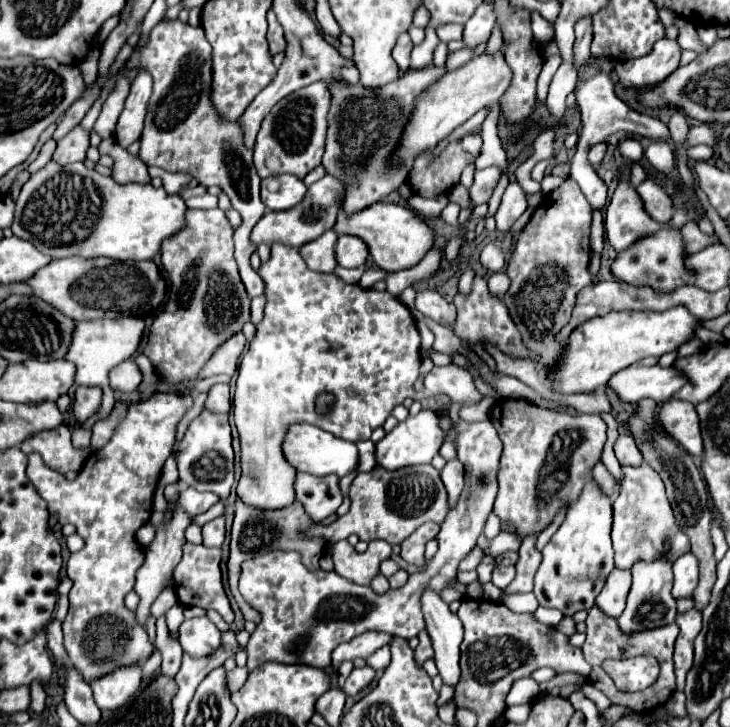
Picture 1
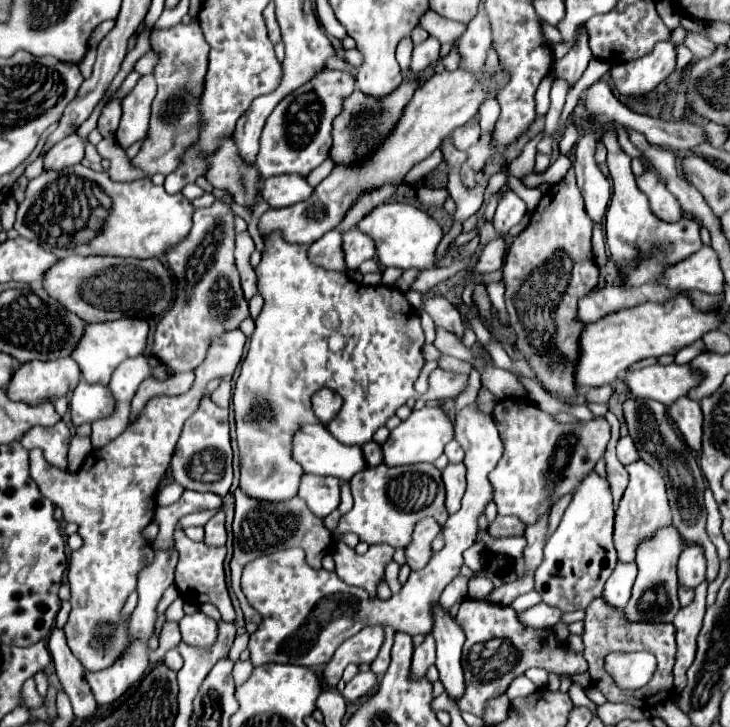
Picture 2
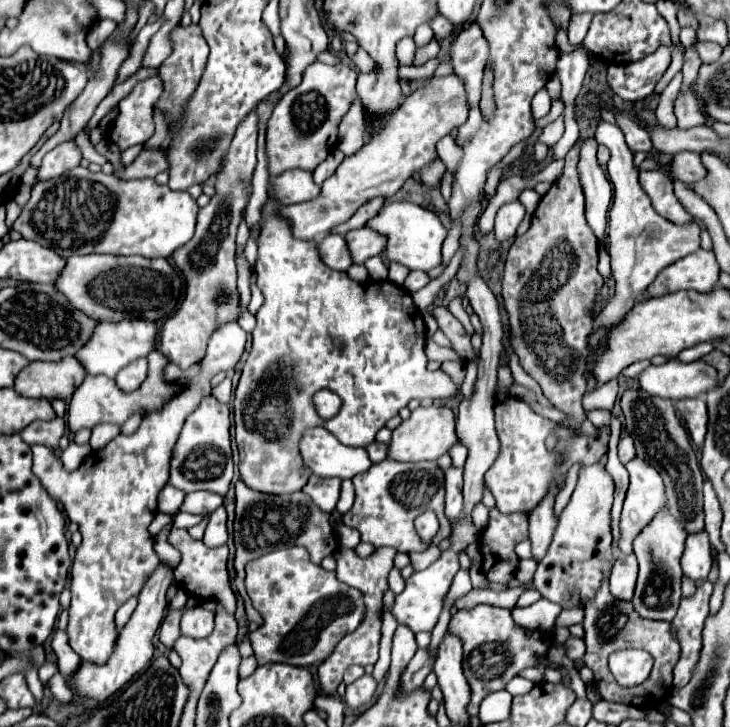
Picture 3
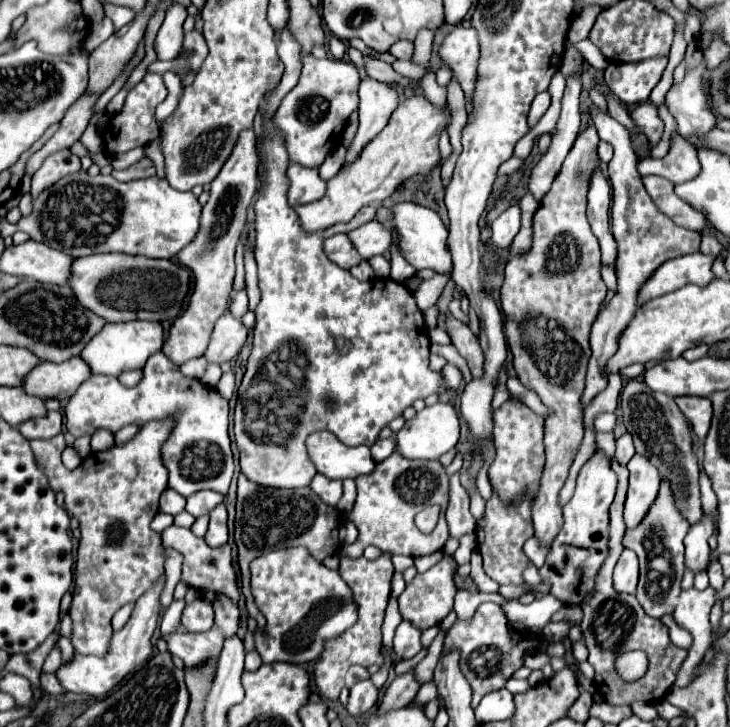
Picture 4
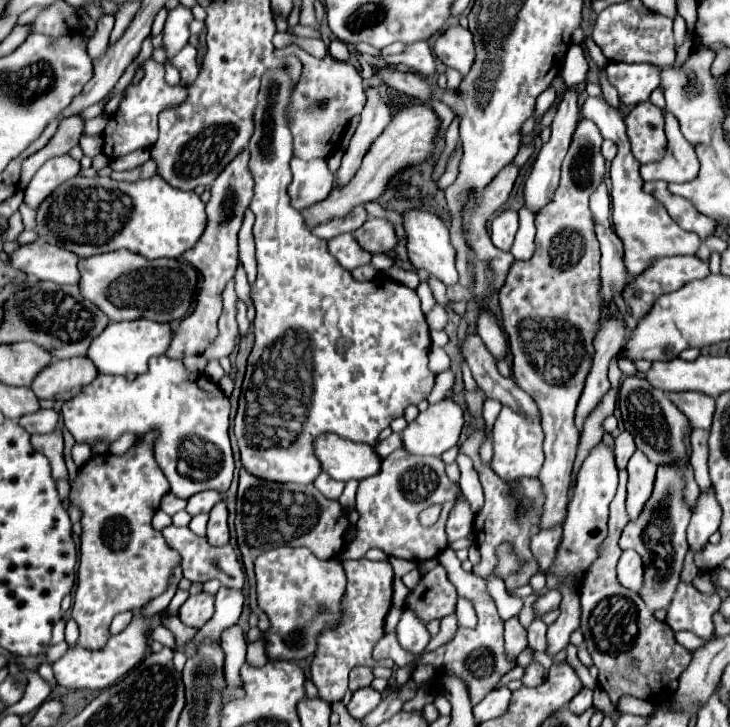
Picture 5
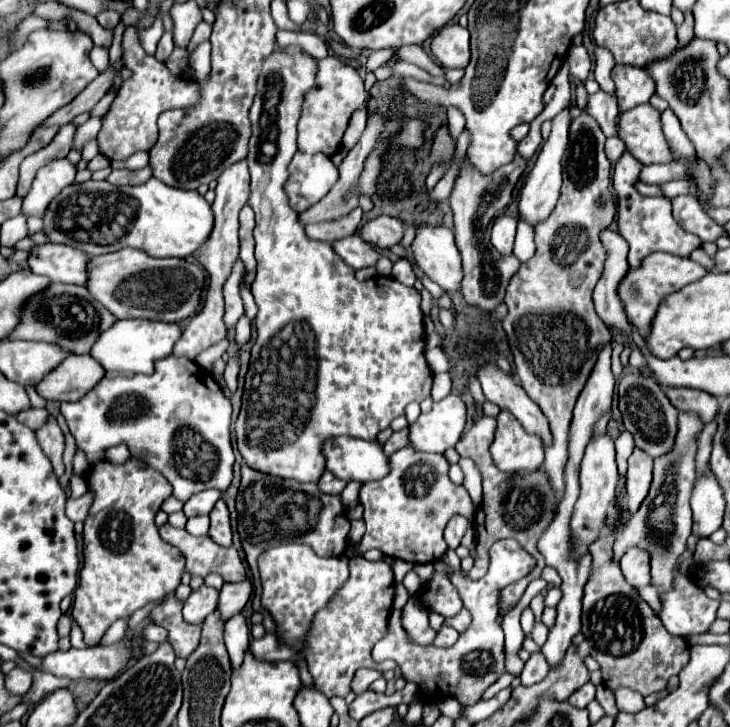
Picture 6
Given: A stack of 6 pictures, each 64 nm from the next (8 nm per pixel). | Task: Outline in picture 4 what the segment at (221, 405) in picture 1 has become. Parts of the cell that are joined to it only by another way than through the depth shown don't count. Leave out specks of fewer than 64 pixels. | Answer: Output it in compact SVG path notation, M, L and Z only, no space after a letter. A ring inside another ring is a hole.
M232 372L222 374L220 382L216 384L216 392L220 392L220 396L224 396L226 400L230 400L230 396L234 392L234 374Z

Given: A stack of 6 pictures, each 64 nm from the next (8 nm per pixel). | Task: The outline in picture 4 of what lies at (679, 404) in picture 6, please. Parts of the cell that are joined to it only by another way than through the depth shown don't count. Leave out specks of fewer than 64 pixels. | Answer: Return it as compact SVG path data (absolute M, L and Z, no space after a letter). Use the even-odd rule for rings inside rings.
M680 396L674 398L680 412L684 412L686 420L690 422L696 438L702 442L708 434L710 428L710 418L712 418L712 404L708 398L698 398L698 396Z

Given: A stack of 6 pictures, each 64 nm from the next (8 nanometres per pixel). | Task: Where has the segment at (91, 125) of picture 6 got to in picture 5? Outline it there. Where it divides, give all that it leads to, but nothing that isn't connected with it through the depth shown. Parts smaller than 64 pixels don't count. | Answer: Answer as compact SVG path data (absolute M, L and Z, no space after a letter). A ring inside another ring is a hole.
M100 114L100 116L92 118L92 120L86 120L84 134L100 134L106 128L106 122L108 122L108 116L106 114Z

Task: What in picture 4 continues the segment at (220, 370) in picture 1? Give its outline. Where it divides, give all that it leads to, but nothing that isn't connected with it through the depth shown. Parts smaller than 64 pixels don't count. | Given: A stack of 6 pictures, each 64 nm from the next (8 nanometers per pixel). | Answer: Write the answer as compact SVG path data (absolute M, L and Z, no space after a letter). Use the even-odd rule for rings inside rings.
M226 312L216 322L210 346L204 354L206 360L210 364L218 364L218 366L224 362L232 362L240 354L240 350L246 342L246 336L248 336L248 330L236 318L232 318L230 312ZM168 416L162 420L150 420L136 436L124 444L116 444L106 452L90 452L86 462L82 462L76 470L66 470L61 460L61 453L67 447L63 433L52 440L32 440L32 452L36 456L38 468L46 474L48 484L54 492L64 494L64 504L70 516L80 522L80 546L74 568L74 590L72 590L72 646L80 654L104 656L108 650L108 640L112 638L112 616L118 608L128 602L134 602L140 594L144 594L152 582L164 572L164 556L162 556L162 540L160 534L150 528L152 518L158 514L158 498L168 488L168 470L164 468L164 460L160 456L160 448L166 444L172 428L176 424L176 416Z

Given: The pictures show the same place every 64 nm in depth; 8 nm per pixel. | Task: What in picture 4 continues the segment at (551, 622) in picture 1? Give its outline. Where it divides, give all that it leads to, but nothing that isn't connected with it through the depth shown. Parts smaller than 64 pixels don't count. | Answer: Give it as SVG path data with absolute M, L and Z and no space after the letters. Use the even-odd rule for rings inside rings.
M544 594L536 598L532 604L524 606L518 600L510 600L504 608L510 622L520 622L526 628L538 628L544 630L546 624L550 624L550 618L562 608L564 604L560 600L554 600L554 596Z

